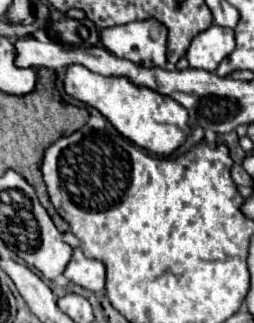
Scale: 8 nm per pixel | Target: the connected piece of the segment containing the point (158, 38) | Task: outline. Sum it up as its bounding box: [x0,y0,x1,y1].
[101,19,167,67]

